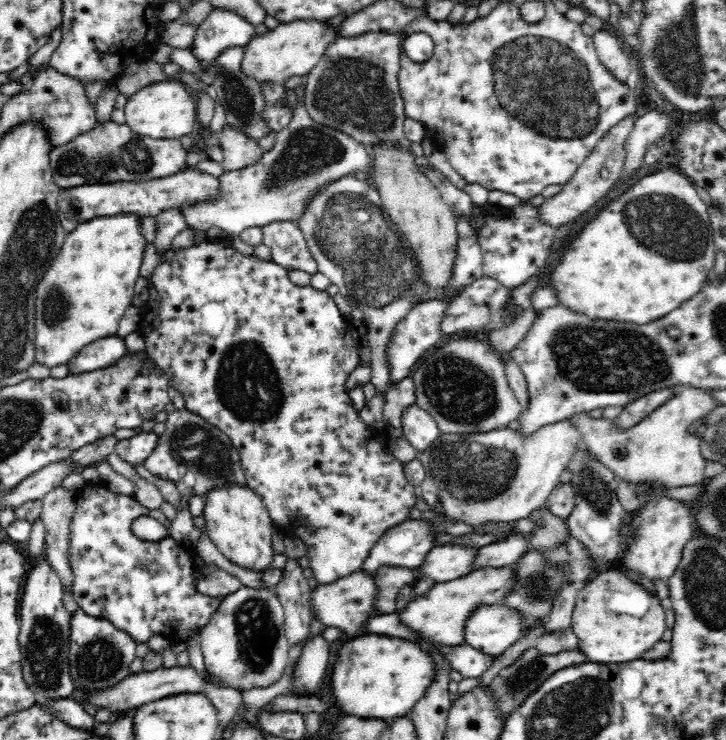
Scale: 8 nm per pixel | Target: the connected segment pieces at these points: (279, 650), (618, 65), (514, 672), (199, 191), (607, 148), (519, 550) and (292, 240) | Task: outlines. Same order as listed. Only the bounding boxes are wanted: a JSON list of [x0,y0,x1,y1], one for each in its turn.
[[200,586,291,692],[592,29,632,82],[486,647,587,720],[59,168,218,231],[540,113,637,228],[470,534,528,572],[261,221,318,275]]

